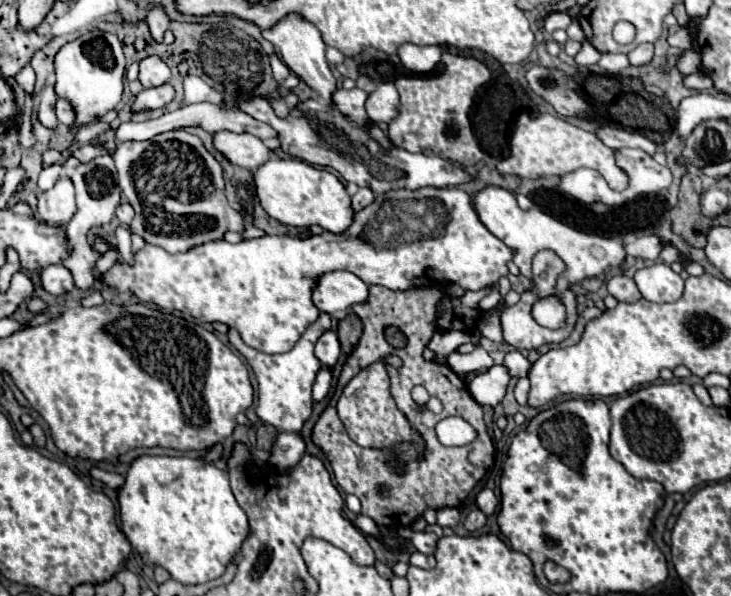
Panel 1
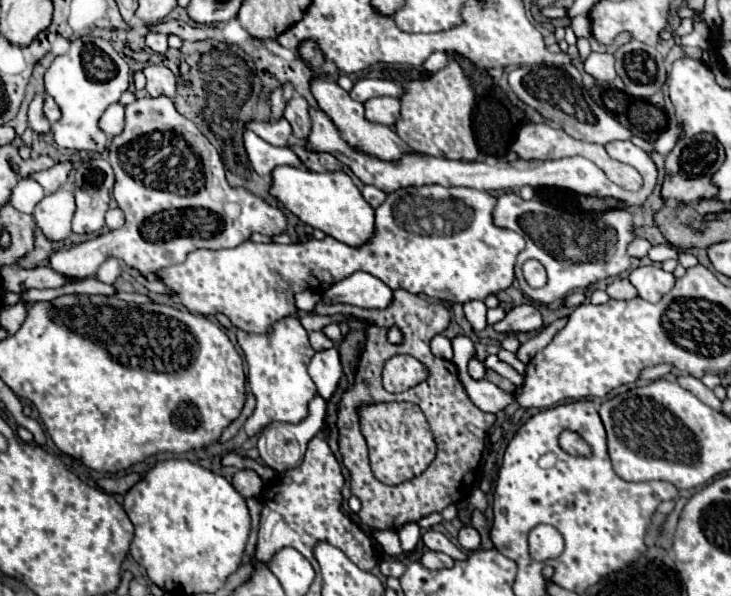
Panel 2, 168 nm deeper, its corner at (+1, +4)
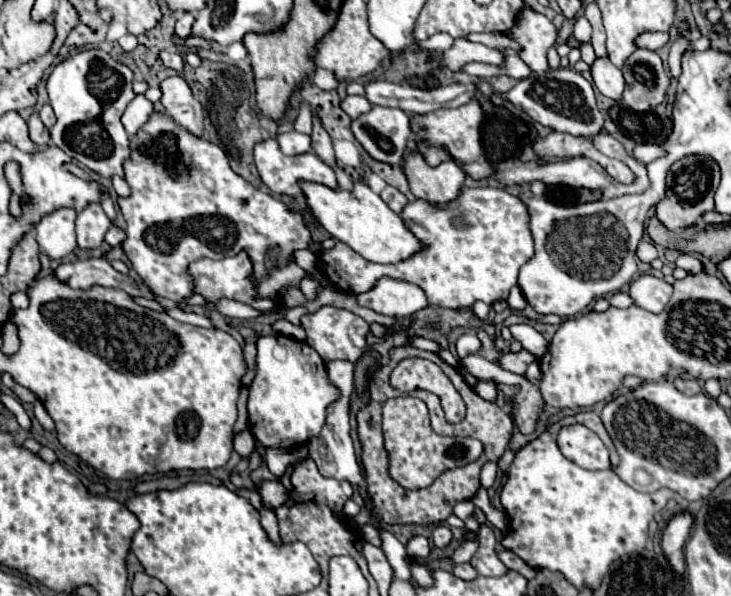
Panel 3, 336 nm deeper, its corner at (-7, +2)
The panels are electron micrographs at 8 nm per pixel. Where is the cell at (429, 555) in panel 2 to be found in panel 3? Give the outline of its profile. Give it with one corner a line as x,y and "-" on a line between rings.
454,564
452,566
452,574
462,578
462,580
472,580
472,578
478,576
478,572
470,564

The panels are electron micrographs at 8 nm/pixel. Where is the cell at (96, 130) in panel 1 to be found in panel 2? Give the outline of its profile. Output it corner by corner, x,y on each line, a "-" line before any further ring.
120,102
106,108
106,112
100,118
100,128
108,136
116,136
124,130
124,106

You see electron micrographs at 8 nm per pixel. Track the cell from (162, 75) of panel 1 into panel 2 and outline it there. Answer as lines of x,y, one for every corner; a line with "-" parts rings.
148,66
144,68
146,74
146,90
152,98
156,96
168,96
172,98
176,94
176,76
166,66

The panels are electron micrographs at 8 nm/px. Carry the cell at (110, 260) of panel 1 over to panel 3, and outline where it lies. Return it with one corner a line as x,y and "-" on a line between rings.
152,112
140,132
132,136
130,156
124,162
124,172
124,180
130,186
130,196
118,198
118,206
126,218
128,238
120,244
120,248
132,262
132,268
142,278
142,282
160,298
168,298
178,304
192,294
192,278
188,278
186,266
194,260
220,260
246,250
254,262
254,280
258,284
266,276
264,254
268,246
278,244
282,248
280,262
292,258
296,248
308,248
310,232
298,212
288,210
284,202
254,188
250,182
234,174
220,146
194,136
176,124
166,112

